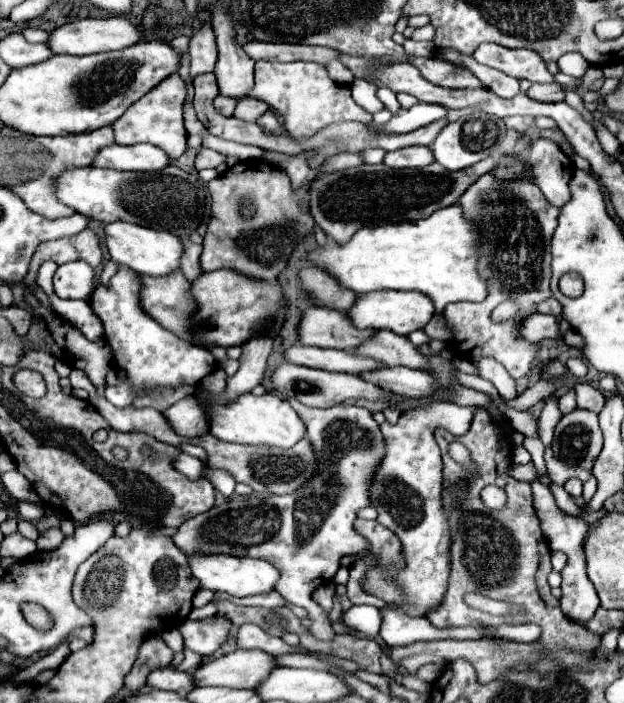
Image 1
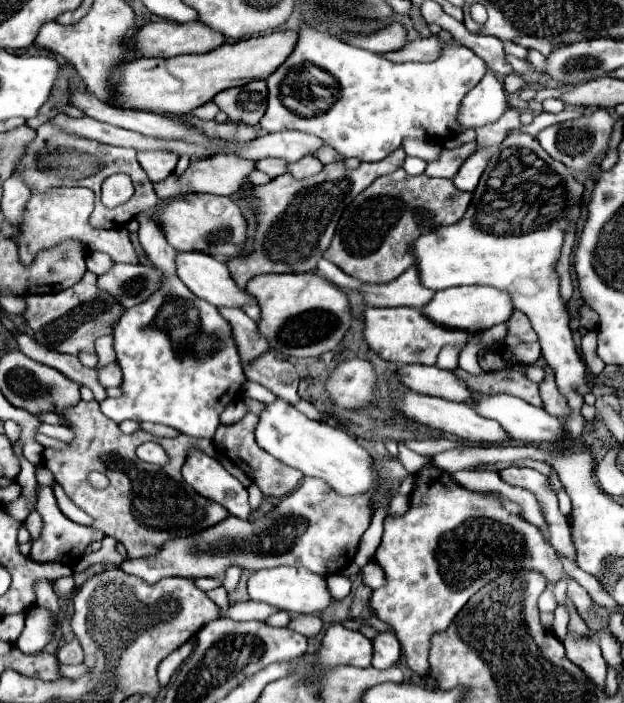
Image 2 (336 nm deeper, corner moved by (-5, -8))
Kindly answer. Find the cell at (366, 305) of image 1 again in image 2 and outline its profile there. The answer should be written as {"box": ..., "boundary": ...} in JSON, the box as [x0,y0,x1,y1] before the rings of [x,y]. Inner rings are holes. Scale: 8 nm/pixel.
{"box":[421,286,515,334],"boundary":[[[457,286],[457,288],[439,290],[435,294],[435,298],[425,308],[421,308],[421,312],[427,312],[427,316],[431,316],[431,320],[435,320],[437,324],[443,324],[447,328],[467,330],[471,334],[489,330],[491,326],[497,326],[497,324],[509,320],[513,310],[515,310],[515,306],[513,306],[511,294],[501,292],[493,286]]]}

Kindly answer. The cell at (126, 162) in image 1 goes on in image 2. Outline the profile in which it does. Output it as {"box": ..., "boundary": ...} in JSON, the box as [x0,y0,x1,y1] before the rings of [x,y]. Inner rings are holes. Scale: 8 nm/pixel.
{"box":[155,154,255,198],"boundary":[[[219,154],[219,156],[211,156],[211,160],[195,160],[195,162],[191,162],[191,166],[187,168],[187,172],[181,178],[169,176],[165,182],[161,180],[159,184],[155,184],[155,193],[159,198],[169,198],[179,190],[195,190],[195,192],[231,196],[231,194],[243,190],[243,186],[247,184],[249,174],[253,170],[255,170],[255,160],[245,160],[245,158],[233,156],[233,154]]]}

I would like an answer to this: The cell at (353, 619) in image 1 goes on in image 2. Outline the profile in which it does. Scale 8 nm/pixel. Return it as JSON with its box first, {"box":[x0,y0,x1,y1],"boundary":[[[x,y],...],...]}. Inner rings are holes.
{"box":[373,630,401,668],"boundary":[[[389,630],[389,632],[381,632],[375,640],[373,640],[373,666],[375,668],[391,668],[399,662],[401,658],[401,646],[397,636]]]}

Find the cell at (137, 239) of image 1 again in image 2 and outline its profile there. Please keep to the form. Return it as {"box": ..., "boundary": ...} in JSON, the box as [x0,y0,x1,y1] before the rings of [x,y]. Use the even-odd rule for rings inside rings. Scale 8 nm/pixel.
{"box":[177,252,257,308],"boundary":[[[179,252],[177,254],[177,276],[181,278],[181,282],[201,300],[217,306],[217,308],[243,308],[247,304],[257,304],[257,300],[245,292],[245,288],[239,288],[235,284],[235,280],[231,278],[227,266],[223,262],[219,262],[217,258],[203,254],[203,252]]]}

